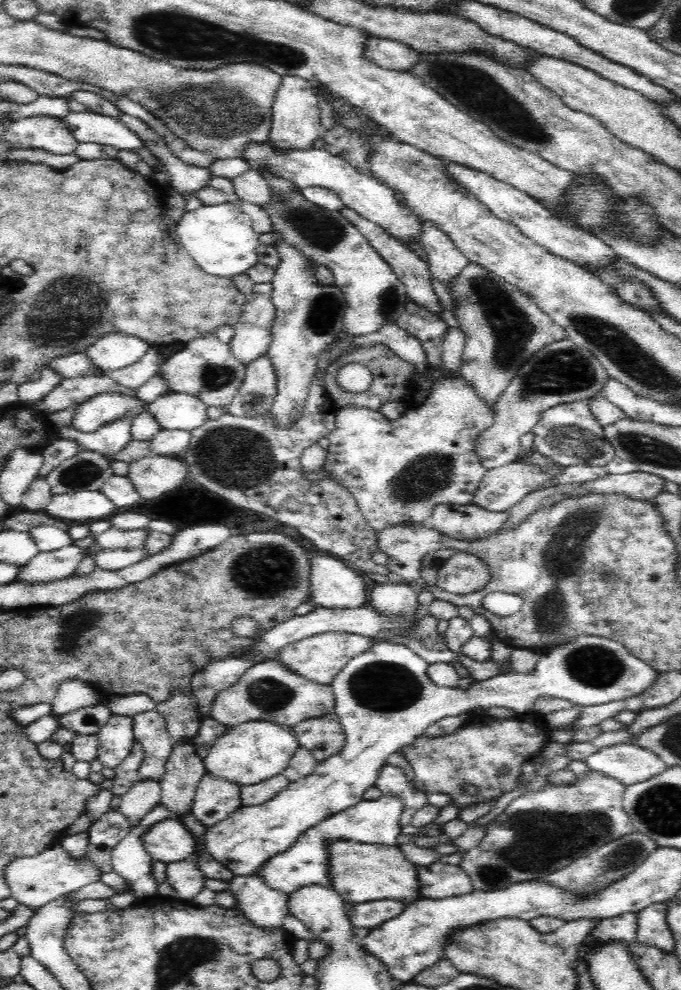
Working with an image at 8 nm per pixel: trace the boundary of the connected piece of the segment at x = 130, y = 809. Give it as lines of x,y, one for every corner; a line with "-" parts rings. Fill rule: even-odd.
138,780
121,797
119,811
130,821
132,829
154,810
161,802
160,780

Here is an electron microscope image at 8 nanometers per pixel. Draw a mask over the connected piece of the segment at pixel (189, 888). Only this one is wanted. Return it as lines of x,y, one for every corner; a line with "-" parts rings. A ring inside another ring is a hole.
192,859
171,862
165,868
165,881
175,890
175,901
190,903
205,887
206,875

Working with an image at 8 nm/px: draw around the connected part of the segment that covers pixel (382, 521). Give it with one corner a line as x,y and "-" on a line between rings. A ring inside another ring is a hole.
443,370
442,376
433,381
430,396
419,406
407,409
398,420
388,420
380,411
371,408
346,406
335,414
335,429
328,434
324,468
331,478
346,488
357,500
368,524
382,530
396,524
424,524
431,526
434,507
438,504
467,505
487,471
474,450
476,438
494,424
495,412
468,384
461,374
451,376

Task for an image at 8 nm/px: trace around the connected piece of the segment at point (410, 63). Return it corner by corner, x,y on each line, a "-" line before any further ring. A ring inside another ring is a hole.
378,37
364,42
364,57
378,67
395,71
408,71
422,60
422,55
407,44

